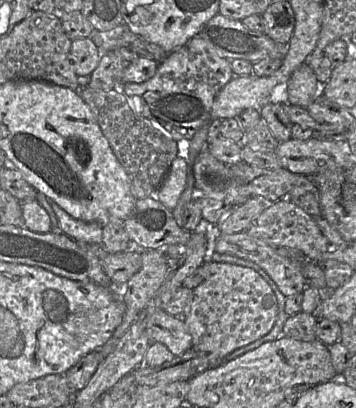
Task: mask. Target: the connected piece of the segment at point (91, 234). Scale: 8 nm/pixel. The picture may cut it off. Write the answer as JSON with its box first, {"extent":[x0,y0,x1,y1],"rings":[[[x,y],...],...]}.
{"extent":[49,201,103,245],"rings":[[[49,201],[58,220],[59,234],[65,234],[76,242],[100,245],[103,228],[96,222],[74,219],[55,202]]]}

